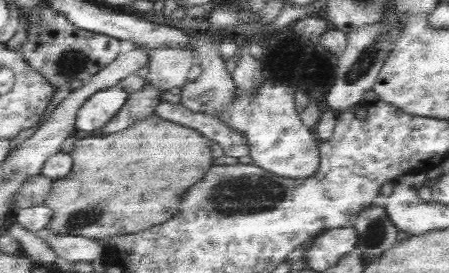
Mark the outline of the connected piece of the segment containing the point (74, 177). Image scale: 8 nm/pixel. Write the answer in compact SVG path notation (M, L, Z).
M156 114L136 122L125 132L107 134L103 138L79 138L75 131L71 136L75 138L75 145L70 152L72 169L65 178L52 183L43 204L51 211L51 218L45 228L49 236L78 236L101 243L115 236L137 234L147 228L165 224L177 216L185 192L201 182L214 165L209 149L210 140L190 128L161 120Z

